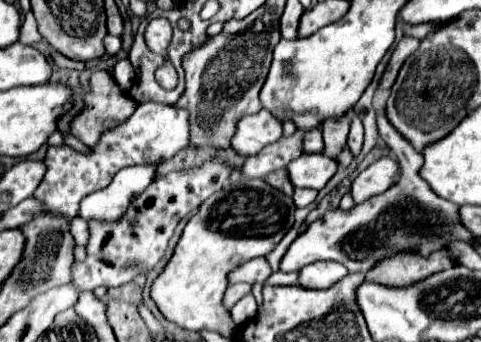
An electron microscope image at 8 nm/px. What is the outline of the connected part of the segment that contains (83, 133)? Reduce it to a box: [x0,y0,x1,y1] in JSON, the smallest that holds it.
[71,71,137,147]

